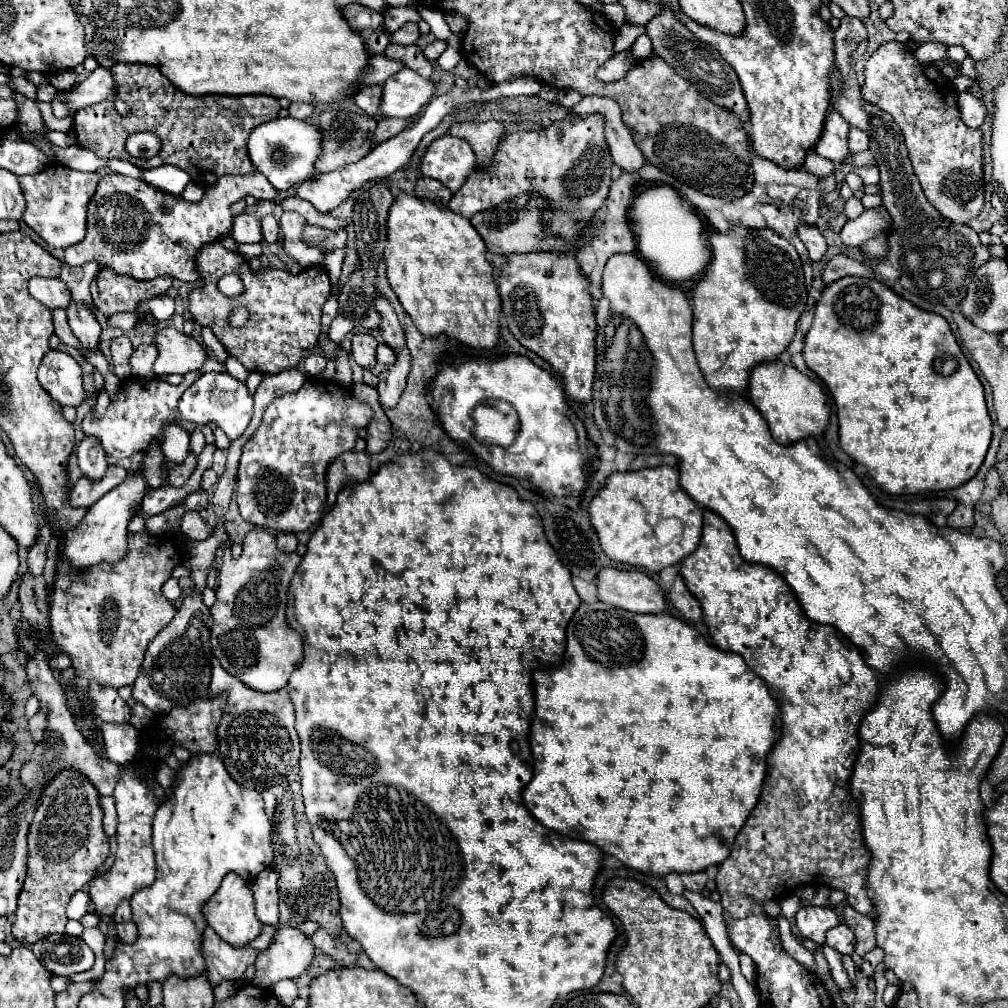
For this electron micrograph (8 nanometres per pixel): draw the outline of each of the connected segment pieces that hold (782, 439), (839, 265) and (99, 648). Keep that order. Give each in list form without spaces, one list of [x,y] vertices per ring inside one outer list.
[[[771,360],[753,366],[747,394],[751,404],[767,420],[769,430],[779,444],[793,444],[805,436],[817,436],[827,428],[829,408],[825,404],[823,388],[809,376],[801,374],[793,364]]]
[[[833,256],[823,272],[823,282],[833,284],[843,276],[873,276],[873,272],[867,262],[859,262],[849,256]]]
[[[145,530],[139,534],[129,534],[129,556],[117,564],[99,564],[97,568],[85,568],[81,572],[65,572],[65,566],[61,566],[61,576],[55,580],[49,610],[51,640],[59,652],[65,652],[71,658],[71,668],[75,670],[71,692],[79,702],[83,718],[93,718],[93,702],[87,696],[91,682],[117,690],[125,684],[133,684],[139,676],[147,644],[175,616],[175,606],[161,596],[161,584],[169,578],[169,570],[179,564],[181,554],[177,554],[173,542],[159,540]]]

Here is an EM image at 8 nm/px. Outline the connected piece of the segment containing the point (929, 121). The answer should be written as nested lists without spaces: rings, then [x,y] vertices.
[[[899,42],[879,46],[865,64],[861,96],[893,116],[903,132],[923,194],[953,224],[969,224],[983,208],[981,130],[967,128],[957,112],[957,90],[935,64],[919,64]]]

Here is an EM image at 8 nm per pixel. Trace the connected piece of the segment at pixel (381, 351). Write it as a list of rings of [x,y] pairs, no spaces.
[[[379,344],[379,346],[377,346],[377,364],[389,366],[389,364],[393,364],[393,362],[395,362],[393,350],[391,350],[389,346],[385,346],[385,344]]]

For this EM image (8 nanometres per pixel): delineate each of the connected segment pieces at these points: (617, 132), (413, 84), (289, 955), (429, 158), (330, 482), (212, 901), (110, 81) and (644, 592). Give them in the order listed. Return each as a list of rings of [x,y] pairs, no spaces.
[[[585,96],[575,108],[569,108],[567,112],[569,116],[605,116],[605,140],[615,164],[627,172],[635,172],[643,166],[645,158],[635,146],[629,128],[621,122],[621,108],[615,100],[601,96]]]
[[[401,68],[383,84],[379,116],[409,120],[431,100],[431,94],[433,80],[425,80],[417,72]]]
[[[281,926],[275,932],[269,948],[257,952],[257,974],[253,978],[253,984],[271,988],[275,982],[283,978],[297,978],[311,964],[311,958],[311,940],[299,928]]]
[[[451,134],[433,140],[421,160],[421,176],[443,182],[451,192],[455,192],[475,168],[475,154],[469,142]]]
[[[347,452],[335,458],[327,466],[327,504],[335,504],[337,490],[345,486],[345,482],[363,482],[369,478],[369,452]]]
[[[229,872],[219,890],[209,898],[209,902],[203,906],[203,916],[207,920],[209,926],[215,928],[215,932],[229,944],[233,946],[241,946],[241,944],[249,944],[251,940],[255,940],[261,932],[261,922],[255,916],[255,904],[253,904],[253,894],[249,888],[249,882],[243,880],[239,874]]]
[[[99,66],[89,78],[79,82],[71,94],[63,92],[63,102],[67,102],[67,106],[71,110],[81,110],[85,106],[91,106],[91,104],[97,104],[103,100],[111,100],[113,96],[117,96],[113,72]]]
[[[603,568],[595,584],[597,596],[605,604],[637,614],[661,614],[665,610],[661,588],[639,570]]]

